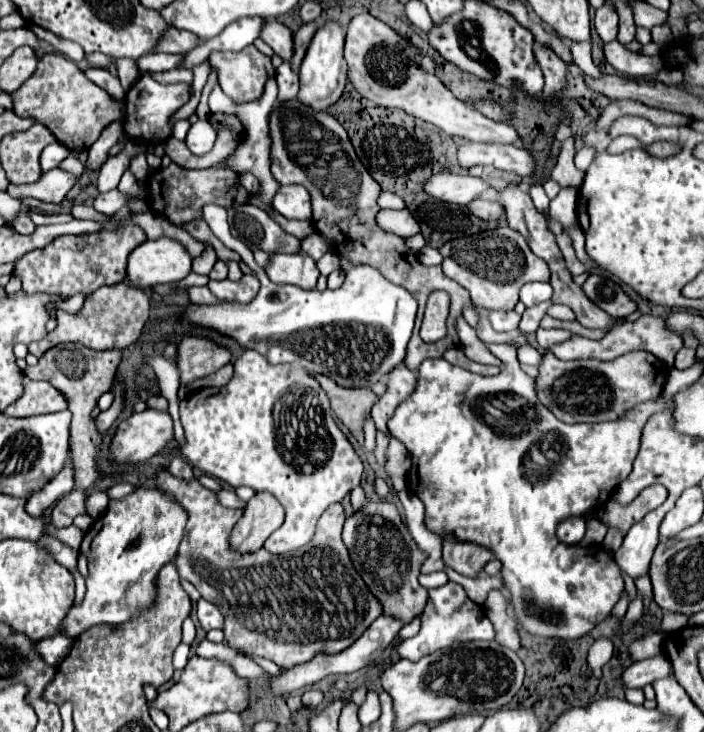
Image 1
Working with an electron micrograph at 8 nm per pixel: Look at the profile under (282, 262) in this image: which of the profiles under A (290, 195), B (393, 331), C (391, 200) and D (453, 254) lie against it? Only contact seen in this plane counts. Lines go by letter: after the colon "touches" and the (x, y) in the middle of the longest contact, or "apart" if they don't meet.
A: apart
B: touches (286, 284)
C: apart
D: apart

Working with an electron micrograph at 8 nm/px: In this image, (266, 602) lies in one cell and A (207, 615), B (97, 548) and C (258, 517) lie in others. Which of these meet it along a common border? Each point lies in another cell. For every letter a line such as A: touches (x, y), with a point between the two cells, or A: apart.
A: touches (218, 607)
B: touches (183, 510)
C: touches (229, 535)

